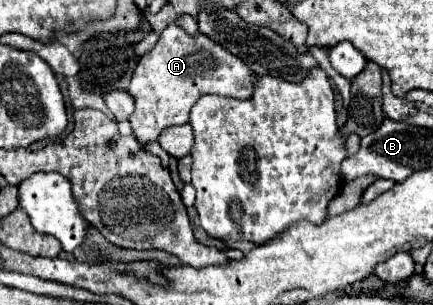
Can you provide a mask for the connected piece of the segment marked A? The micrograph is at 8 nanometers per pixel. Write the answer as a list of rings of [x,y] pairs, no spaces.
[[[169,24],[161,32],[155,48],[141,56],[129,84],[129,92],[135,96],[135,112],[129,118],[135,138],[145,148],[149,140],[159,138],[163,128],[185,124],[193,104],[203,94],[249,98],[251,80],[253,72],[247,64],[221,48],[221,44],[211,42],[211,38],[203,34],[189,36],[179,26]]]

